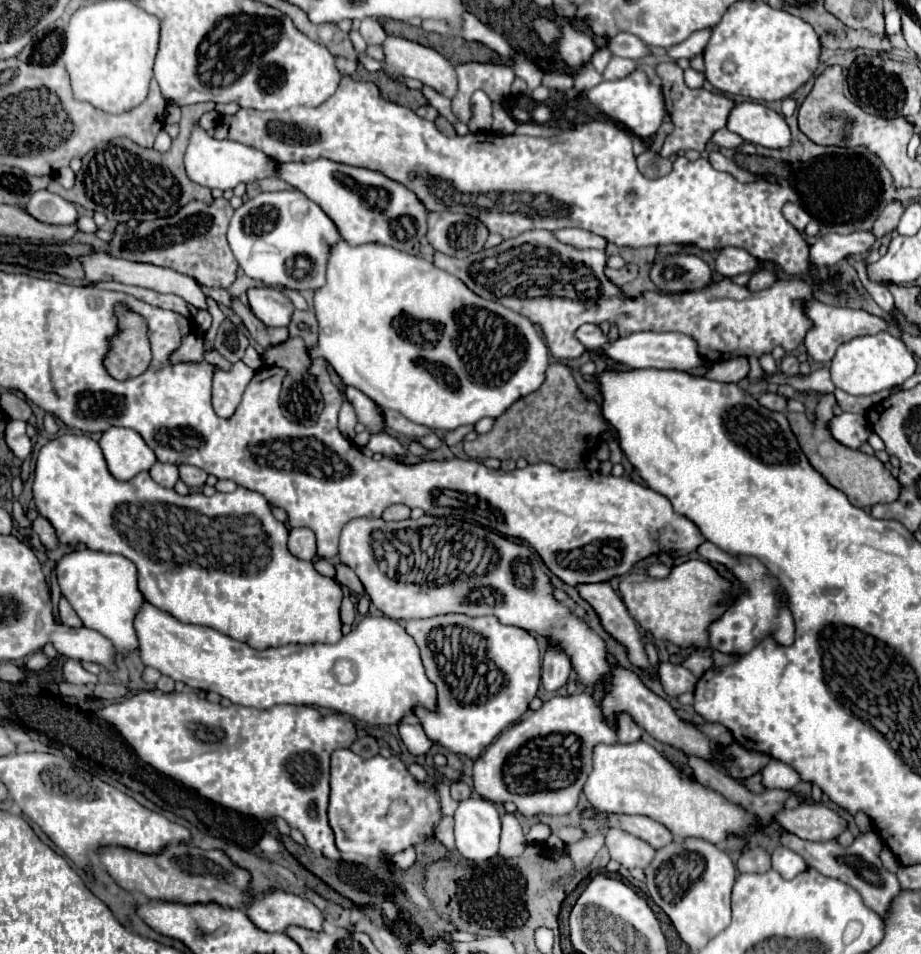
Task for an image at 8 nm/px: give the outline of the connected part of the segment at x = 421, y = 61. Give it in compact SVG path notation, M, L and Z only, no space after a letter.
M388 36L384 42L384 54L386 54L386 64L384 64L384 72L392 78L392 76L406 76L406 78L416 78L422 84L434 88L436 92L440 92L446 98L454 98L456 90L458 90L458 78L456 78L456 70L454 66L436 50L426 48L418 42L400 38L400 36Z

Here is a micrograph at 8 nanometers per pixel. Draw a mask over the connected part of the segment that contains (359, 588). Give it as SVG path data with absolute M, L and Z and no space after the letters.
M338 564L338 566L336 566L336 580L338 580L340 584L344 584L346 588L350 588L352 592L364 594L362 582L360 582L358 576L354 574L354 570L350 570L348 566L344 566L344 564Z

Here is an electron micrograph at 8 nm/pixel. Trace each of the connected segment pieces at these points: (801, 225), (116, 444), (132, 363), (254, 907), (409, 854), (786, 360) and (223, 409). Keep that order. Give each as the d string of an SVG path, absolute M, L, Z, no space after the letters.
M786 204L786 206L784 206L784 216L786 216L786 220L788 220L798 232L802 232L802 230L806 228L806 224L812 220L810 214L808 214L802 206L798 206L798 204Z
M112 426L102 432L100 448L110 474L116 480L130 480L142 470L150 470L156 454L148 448L142 436L132 428Z
M122 304L116 306L120 318L120 334L112 338L110 354L104 366L110 376L118 380L140 376L150 364L150 342L146 338L146 324L138 314L130 314Z
M284 890L260 892L246 906L252 924L264 932L284 932L288 926L302 926L308 930L322 930L322 912L306 898L288 894Z
M412 846L392 856L394 866L396 866L396 868L400 868L400 870L408 870L408 868L414 864L414 860L416 860L416 852L414 852L414 848L412 848Z
M784 356L780 362L780 370L788 376L796 376L798 374L798 358L796 356Z
M242 360L234 362L230 370L216 370L212 386L212 404L218 416L230 418L250 382L254 370L248 368Z

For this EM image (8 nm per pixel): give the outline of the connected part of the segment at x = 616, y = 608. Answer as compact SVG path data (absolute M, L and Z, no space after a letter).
M592 582L592 584L578 584L578 594L598 612L600 622L612 638L622 642L628 650L628 658L632 664L640 666L644 672L652 672L652 666L644 654L644 646L640 642L640 634L636 630L636 622L626 610L622 598L610 582Z

